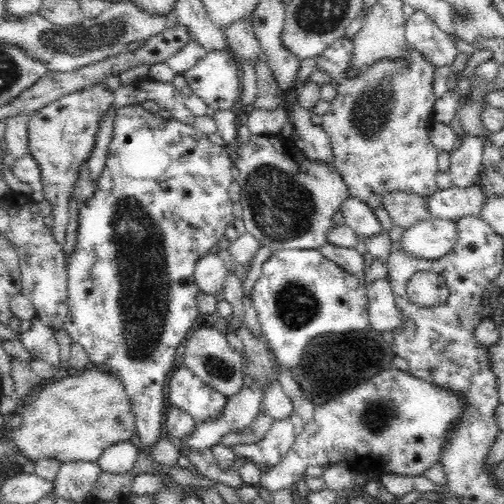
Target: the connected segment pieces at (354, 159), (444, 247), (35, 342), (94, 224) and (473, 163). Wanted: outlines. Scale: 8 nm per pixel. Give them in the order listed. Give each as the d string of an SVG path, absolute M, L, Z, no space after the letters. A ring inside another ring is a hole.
M342 36L335 44L326 48L317 57L317 71L325 73L337 90L337 95L330 101L330 110L322 116L321 127L330 137L335 166L348 186L350 196L362 199L375 210L382 207L382 198L386 192L411 192L426 197L438 190L436 175L441 168L442 160L439 150L430 142L429 128L433 120L434 105L434 70L436 65L428 61L421 52L415 50L411 41L408 57L392 59L386 57L372 64L355 75L348 75L346 70L352 64L355 45L354 40Z
M431 216L404 229L398 241L413 258L438 260L451 252L456 236L456 221Z
M38 317L31 320L31 327L24 333L19 334L20 341L33 354L34 359L44 360L56 367L64 366L60 359L60 346L54 336L54 331L46 326Z
M131 105L120 108L113 122L113 133L111 141L108 145L106 154L106 164L98 176L98 180L94 180L94 194L90 196L90 200L86 200L82 206L78 206L79 219L77 229L77 240L69 257L67 264L67 305L69 306L68 316L63 329L70 335L73 343L81 344L88 358L94 364L105 364L105 367L111 370L117 370L117 374L124 388L126 395L130 397L132 403L132 412L134 412L134 424L136 429L136 442L142 453L147 455L149 449L154 447L160 438L163 438L162 426L164 426L164 414L166 414L166 406L170 403L166 400L166 382L168 376L174 368L174 356L176 356L176 348L180 346L182 340L186 338L188 330L192 328L192 324L198 318L199 310L197 296L200 289L194 282L194 270L198 260L207 256L210 248L216 245L218 240L225 236L225 230L228 224L234 219L232 208L235 204L228 197L230 184L232 184L232 166L233 159L231 148L226 145L218 145L212 143L208 139L208 134L200 132L193 125L183 124L178 120L164 120L159 115L154 115L141 105Z
M466 135L458 149L450 152L446 166L451 174L452 186L469 187L483 166L484 137Z

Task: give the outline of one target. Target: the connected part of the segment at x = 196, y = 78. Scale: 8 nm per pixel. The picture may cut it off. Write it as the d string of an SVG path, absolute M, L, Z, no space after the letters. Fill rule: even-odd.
M229 50L210 52L181 75L207 107L215 112L233 110L241 94L236 63Z

